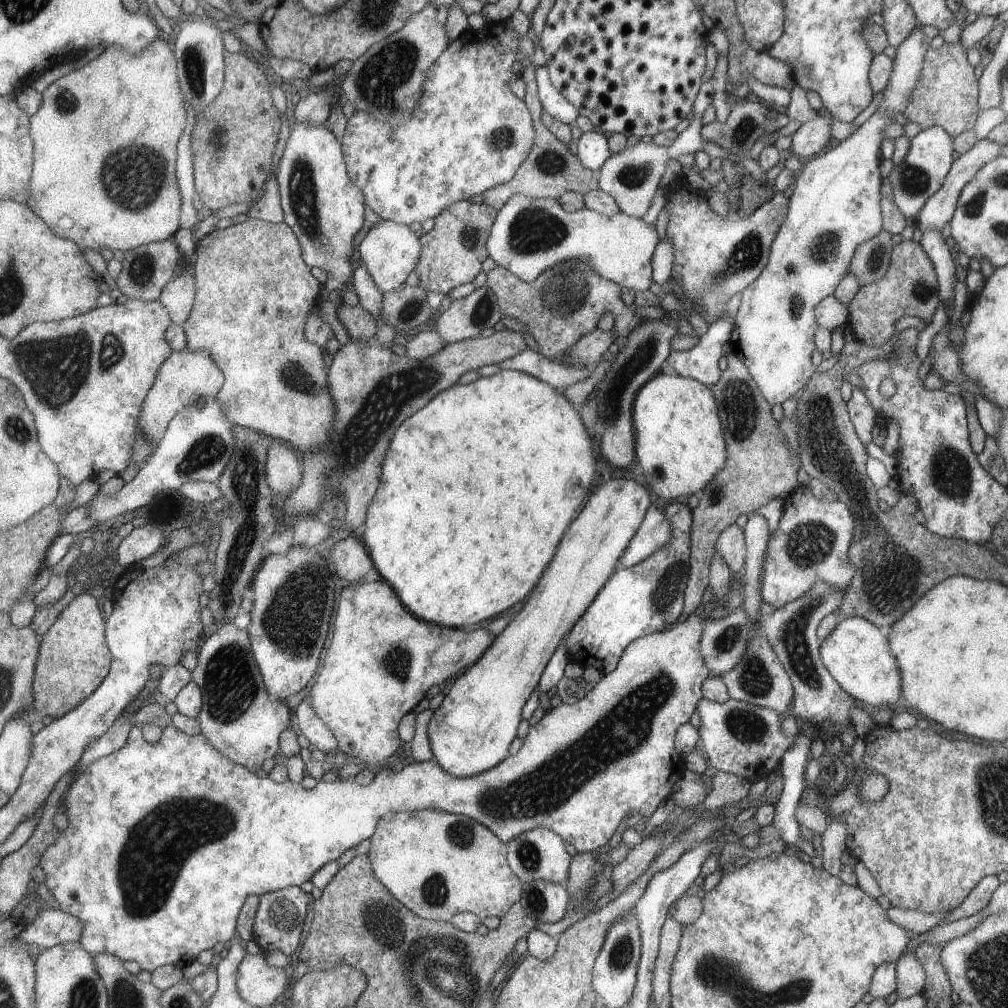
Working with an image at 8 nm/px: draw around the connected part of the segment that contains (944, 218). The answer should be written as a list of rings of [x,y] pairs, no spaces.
[[[979,139],[977,142],[966,152],[960,154],[957,159],[952,162],[950,171],[945,175],[941,186],[937,192],[934,192],[927,202],[917,211],[914,218],[916,228],[922,234],[929,229],[939,229],[951,220],[954,210],[956,209],[956,202],[959,193],[966,182],[969,182],[973,175],[981,168],[986,162],[992,161],[995,157],[1001,156],[1000,144],[991,142],[987,139]]]

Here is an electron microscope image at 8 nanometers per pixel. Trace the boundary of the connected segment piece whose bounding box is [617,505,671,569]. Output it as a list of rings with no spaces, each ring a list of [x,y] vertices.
[[[651,505],[651,508],[646,510],[646,516],[638,526],[637,533],[631,537],[630,544],[618,558],[617,568],[624,569],[637,565],[644,558],[667,545],[670,538],[670,520],[661,510]]]

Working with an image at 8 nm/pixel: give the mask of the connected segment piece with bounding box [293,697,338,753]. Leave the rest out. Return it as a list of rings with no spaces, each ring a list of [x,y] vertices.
[[[309,698],[301,700],[294,713],[293,727],[303,734],[310,743],[311,749],[329,752],[338,748],[338,739],[334,737],[331,729],[315,714]]]

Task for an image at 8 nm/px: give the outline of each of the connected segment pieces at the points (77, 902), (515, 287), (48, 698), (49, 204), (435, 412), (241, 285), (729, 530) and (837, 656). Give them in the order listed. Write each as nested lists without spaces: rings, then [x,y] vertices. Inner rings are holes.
[[[693,612],[683,622],[675,623],[675,626],[667,627],[667,630],[648,634],[631,641],[626,646],[625,652],[621,654],[617,668],[610,673],[602,674],[600,681],[587,694],[584,694],[583,698],[570,705],[561,704],[547,709],[536,724],[530,726],[527,735],[522,740],[520,749],[515,754],[508,754],[498,765],[472,777],[451,776],[438,763],[428,760],[409,763],[397,773],[394,773],[391,769],[378,769],[367,785],[358,785],[351,782],[350,779],[343,782],[340,780],[332,782],[319,780],[313,788],[304,789],[299,783],[292,783],[289,780],[276,783],[269,777],[257,777],[255,773],[231,762],[219,751],[216,751],[215,747],[201,734],[191,736],[171,724],[165,726],[165,732],[162,732],[159,742],[150,744],[143,736],[141,726],[135,724],[130,730],[127,744],[123,748],[100,758],[89,768],[86,768],[75,778],[71,788],[66,792],[62,806],[63,811],[70,816],[70,825],[46,850],[40,862],[46,872],[47,888],[53,895],[54,903],[58,908],[84,922],[84,933],[80,941],[89,952],[95,955],[97,953],[111,953],[120,956],[123,960],[134,960],[141,968],[152,972],[152,970],[157,970],[165,965],[183,964],[182,960],[185,958],[185,954],[191,954],[192,961],[201,950],[212,949],[217,942],[227,942],[235,932],[233,922],[235,922],[235,918],[238,918],[239,906],[245,904],[248,896],[260,896],[263,893],[270,893],[273,890],[293,885],[299,887],[303,882],[310,880],[317,869],[335,861],[345,850],[356,846],[363,839],[369,838],[374,833],[375,825],[378,824],[385,813],[435,809],[475,819],[490,831],[494,831],[503,843],[508,843],[512,838],[518,837],[521,833],[526,833],[531,829],[542,828],[558,834],[563,842],[571,844],[577,853],[596,850],[611,838],[619,820],[627,814],[631,816],[639,812],[642,817],[650,816],[659,801],[669,796],[673,781],[676,781],[684,771],[683,758],[674,747],[674,736],[677,727],[687,723],[689,716],[697,708],[698,702],[702,698],[702,682],[709,674],[709,670],[703,662],[699,644],[703,625],[704,621],[698,617],[697,612]],[[203,816],[207,820],[207,844],[205,844]]]
[[[564,261],[558,262],[557,265],[553,265],[551,268],[539,273],[533,281],[529,282],[516,277],[505,267],[495,265],[486,274],[485,286],[490,288],[495,295],[500,313],[523,322],[527,332],[537,342],[538,353],[556,363],[564,364],[562,356],[566,353],[566,350],[570,350],[579,337],[595,329],[597,321],[603,313],[610,309],[618,310],[620,307],[625,306],[621,301],[621,297],[619,297],[622,286],[601,278],[597,273],[593,272],[593,267],[575,261],[572,264]]]
[[[82,594],[78,597],[75,597],[72,602],[65,608],[58,618],[55,620],[51,628],[42,636],[42,645],[40,646],[40,653],[38,656],[38,664],[36,666],[35,676],[34,676],[34,710],[36,718],[47,718],[51,716],[53,720],[60,719],[62,716],[65,716],[67,713],[70,713],[74,708],[81,705],[86,698],[89,698],[106,680],[107,675],[112,669],[112,660],[113,655],[110,649],[110,646],[107,644],[106,639],[106,626],[107,621],[101,608],[99,608],[99,602],[97,602],[97,597],[91,596],[89,594]]]
[[[157,37],[151,45],[146,49],[142,50],[142,53],[132,55],[130,52],[127,52],[123,47],[117,45],[111,45],[109,48],[105,48],[104,51],[92,61],[89,61],[86,65],[71,71],[70,73],[58,78],[56,81],[53,81],[44,91],[43,91],[43,102],[39,112],[34,114],[31,119],[31,134],[35,141],[34,146],[34,173],[32,174],[31,179],[31,196],[27,204],[55,231],[55,234],[59,234],[61,238],[71,238],[75,242],[79,242],[79,246],[83,246],[85,249],[97,249],[101,246],[106,246],[110,250],[121,250],[122,252],[127,252],[128,250],[137,248],[141,245],[146,245],[152,242],[164,241],[167,239],[173,239],[173,236],[179,228],[182,228],[182,222],[180,221],[180,214],[183,206],[183,195],[182,190],[179,186],[178,181],[178,144],[180,143],[181,137],[187,128],[187,108],[185,108],[186,96],[182,89],[182,84],[180,83],[179,73],[178,73],[178,58],[175,56],[175,49],[171,46],[171,42],[168,42],[167,39]]]
[[[505,369],[479,377],[469,384],[455,383],[443,389],[395,429],[390,440],[391,450],[388,448],[387,458],[383,457],[377,492],[366,508],[366,517],[362,522],[365,529],[360,538],[381,579],[394,589],[403,606],[411,610],[411,614],[439,626],[462,629],[463,626],[473,626],[481,620],[501,614],[529,594],[529,590],[542,576],[543,566],[547,566],[547,562],[554,556],[553,552],[556,552],[555,548],[558,548],[557,544],[562,540],[561,534],[565,534],[563,530],[569,528],[567,524],[583,502],[585,492],[596,480],[591,433],[586,430],[581,415],[575,409],[563,393],[557,394],[552,386],[541,382],[534,375]]]
[[[248,219],[240,224],[234,224],[224,229],[215,229],[201,237],[194,243],[196,252],[195,262],[192,265],[195,275],[195,306],[190,317],[184,322],[183,328],[187,336],[187,345],[191,350],[204,349],[214,360],[218,369],[225,375],[222,388],[216,394],[216,399],[225,408],[227,419],[234,425],[241,425],[274,440],[285,440],[292,444],[298,454],[314,453],[329,441],[330,430],[334,426],[334,402],[330,397],[328,373],[325,373],[325,362],[320,349],[316,344],[307,342],[304,336],[306,314],[319,302],[318,279],[309,273],[310,267],[301,259],[298,237],[287,223],[270,223],[257,219]]]
[[[736,523],[722,530],[714,548],[722,556],[725,564],[728,564],[731,575],[742,570],[746,548],[742,528]]]
[[[847,617],[839,620],[826,638],[820,640],[819,658],[823,666],[849,696],[861,700],[869,709],[885,708],[897,702],[902,694],[900,668],[885,634],[874,623],[861,617]]]

